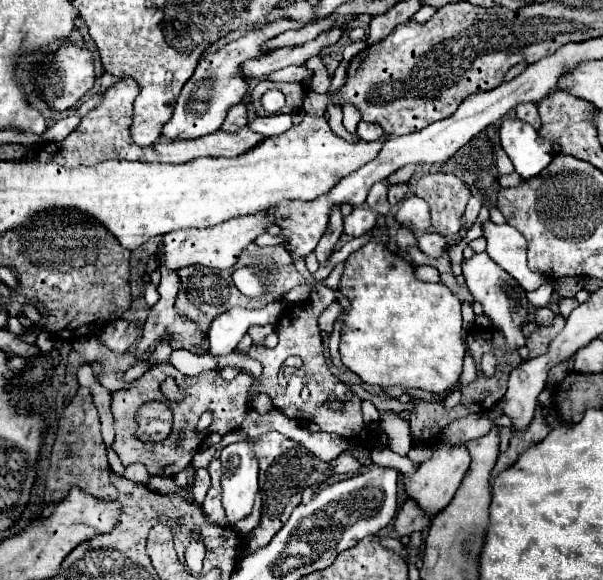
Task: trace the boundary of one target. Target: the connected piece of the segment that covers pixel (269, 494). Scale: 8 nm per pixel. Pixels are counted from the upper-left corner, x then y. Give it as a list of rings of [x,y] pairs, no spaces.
[[[272,431],[272,433],[258,437],[252,443],[252,447],[254,447],[254,453],[256,453],[258,463],[260,463],[262,521],[250,535],[246,535],[246,543],[242,545],[242,553],[240,553],[242,557],[266,547],[272,541],[272,537],[278,533],[278,529],[282,529],[282,525],[288,521],[294,507],[300,505],[304,489],[318,483],[324,477],[324,473],[328,471],[328,463],[320,461],[314,453],[310,453],[308,449],[304,449],[302,445],[294,443],[292,439],[284,437],[278,431]]]

